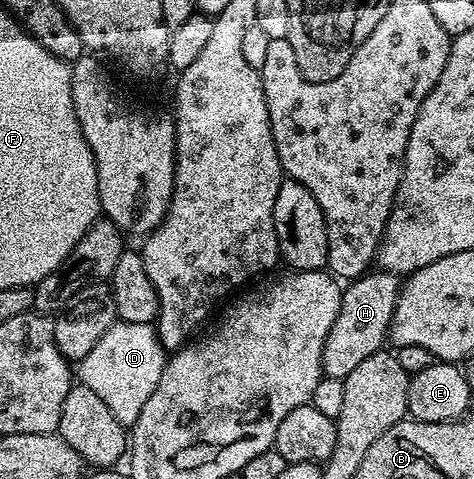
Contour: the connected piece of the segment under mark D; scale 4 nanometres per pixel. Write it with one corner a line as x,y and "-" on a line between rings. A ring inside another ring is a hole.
116,320
89,354
78,362
78,382
95,392
124,427
131,428
154,388
158,388
165,361
166,351
153,323
130,324

